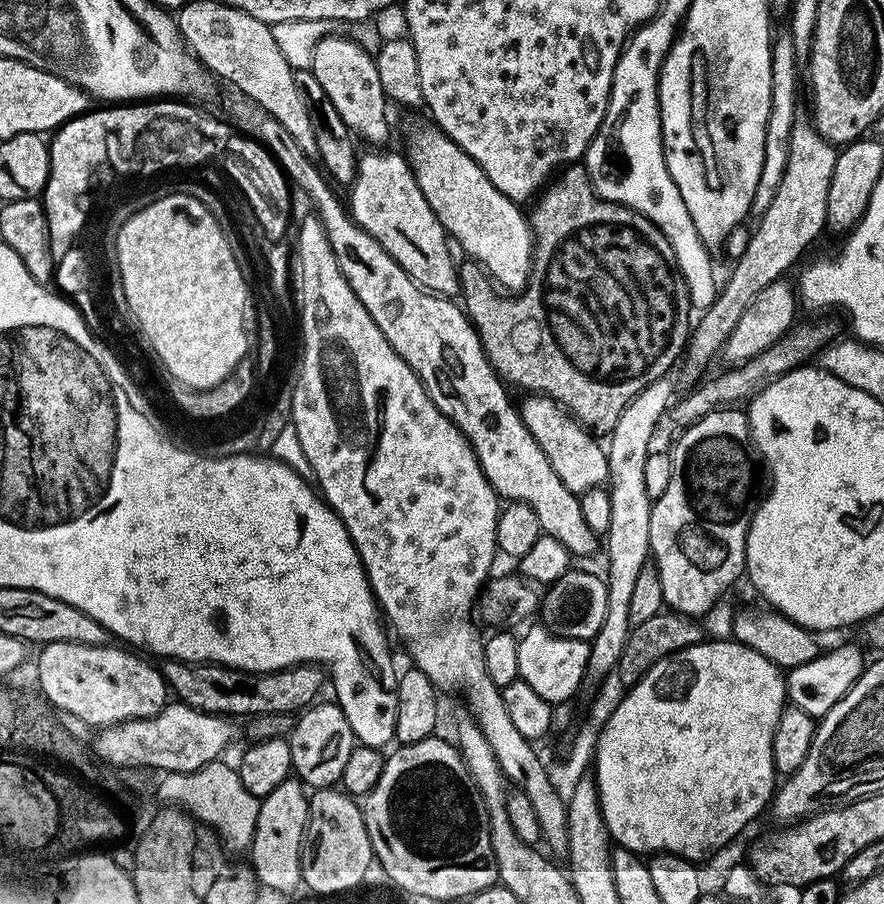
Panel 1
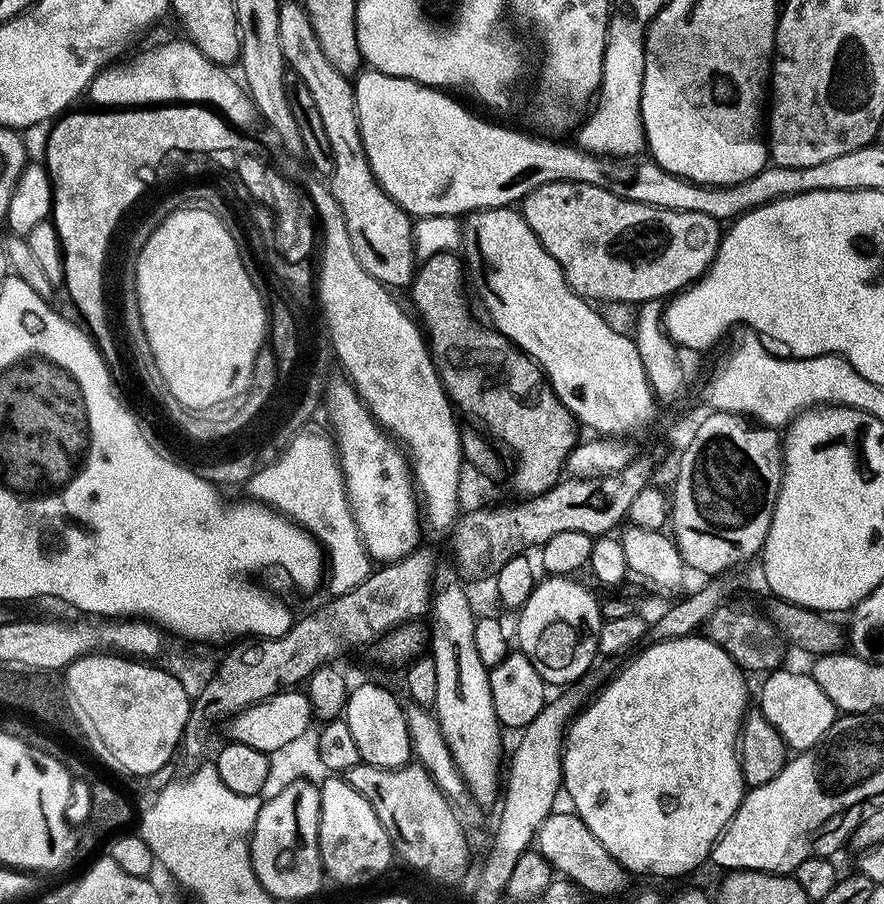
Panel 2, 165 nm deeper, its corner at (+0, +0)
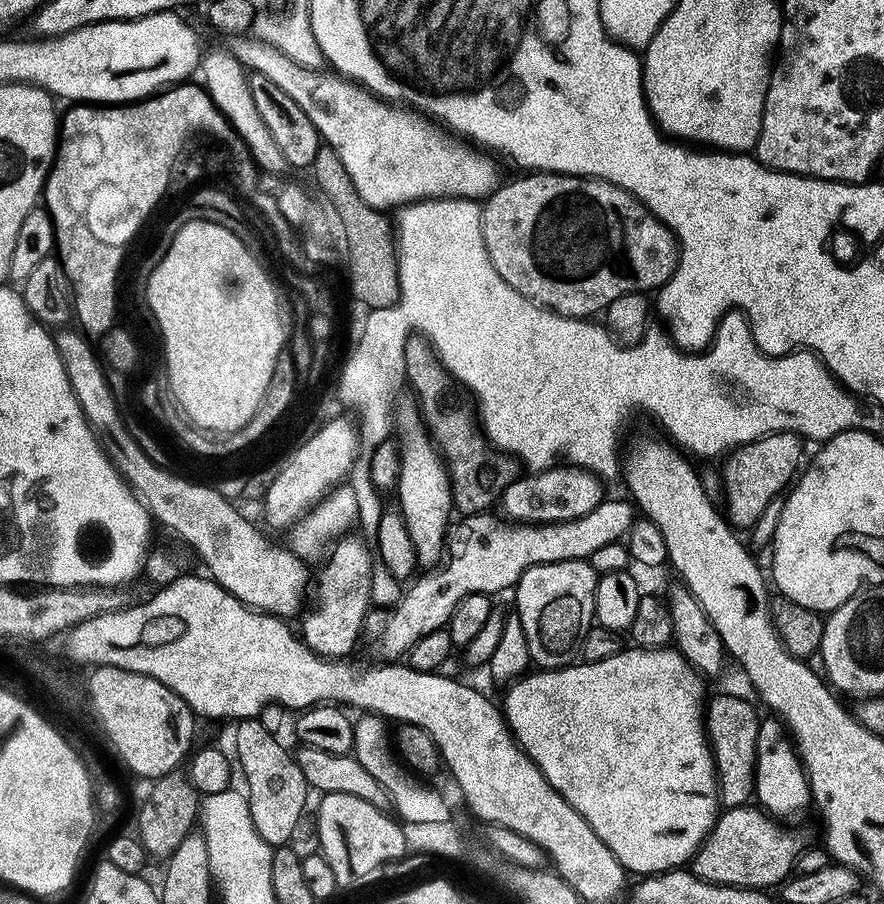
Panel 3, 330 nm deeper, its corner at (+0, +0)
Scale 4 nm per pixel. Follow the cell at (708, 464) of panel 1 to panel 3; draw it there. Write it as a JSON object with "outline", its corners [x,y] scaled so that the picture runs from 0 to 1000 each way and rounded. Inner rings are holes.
{"outline":[[[878,480],[864,482],[860,487],[829,496],[818,506],[819,558],[824,561],[821,571],[834,585],[850,585],[867,558],[879,552],[897,534],[898,523],[902,521],[899,507],[887,500],[873,504],[873,500],[881,498],[882,487],[883,483]]]}

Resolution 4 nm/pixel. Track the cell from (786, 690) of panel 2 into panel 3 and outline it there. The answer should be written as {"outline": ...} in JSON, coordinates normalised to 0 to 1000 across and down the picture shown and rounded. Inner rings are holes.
{"outline":[[[861,795],[855,826],[855,866],[853,885],[863,897],[882,909],[893,909],[899,903],[916,894],[919,875],[914,873],[914,857],[905,843],[905,833],[900,831],[895,813],[881,795]]]}

